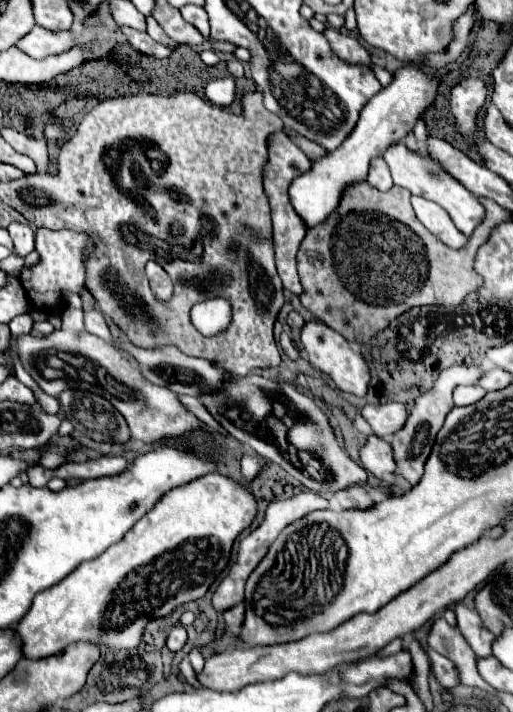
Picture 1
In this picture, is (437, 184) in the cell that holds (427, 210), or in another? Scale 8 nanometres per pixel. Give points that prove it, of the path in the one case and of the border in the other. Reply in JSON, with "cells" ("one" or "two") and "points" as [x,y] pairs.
{"cells":"two","points":[[411,196],[429,199],[443,207],[443,210],[448,212],[454,225],[469,238]]}

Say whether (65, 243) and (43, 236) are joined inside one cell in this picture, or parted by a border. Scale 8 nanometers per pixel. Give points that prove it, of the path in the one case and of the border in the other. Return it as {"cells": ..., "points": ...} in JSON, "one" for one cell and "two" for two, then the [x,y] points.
{"cells":"one","points":[[54,238]]}

